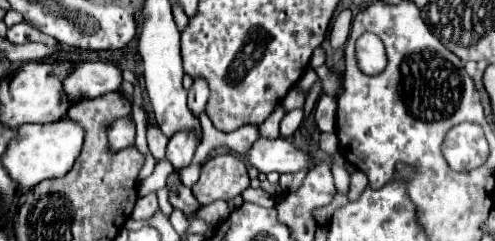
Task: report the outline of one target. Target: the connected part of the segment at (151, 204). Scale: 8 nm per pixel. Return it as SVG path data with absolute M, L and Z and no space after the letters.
M148 193L144 197L138 197L134 211L132 211L132 219L148 219L154 215L154 211L158 209L158 201L156 201L156 193Z

